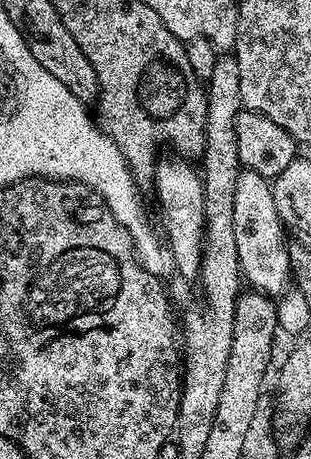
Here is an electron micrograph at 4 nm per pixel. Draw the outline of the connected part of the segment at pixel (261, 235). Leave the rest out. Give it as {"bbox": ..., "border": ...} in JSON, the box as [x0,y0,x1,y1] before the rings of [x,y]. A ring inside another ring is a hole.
{"bbox":[233,171,292,297],"border":[[[255,171],[239,172],[235,190],[235,208],[233,209],[233,224],[236,234],[236,249],[239,270],[245,282],[253,289],[271,297],[280,297],[289,290],[292,283],[290,274],[290,247],[286,245],[287,234],[282,226],[279,214],[276,213],[276,203],[273,186],[267,179],[260,177]]]}

